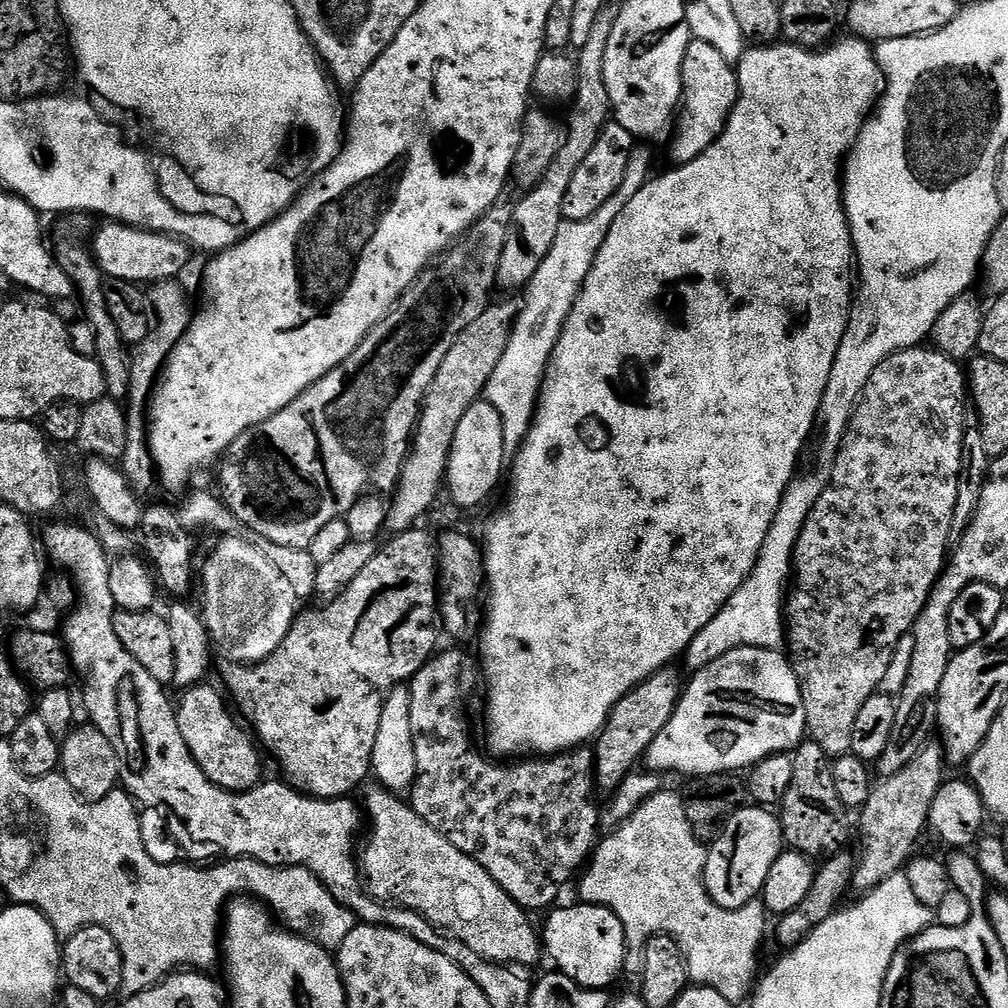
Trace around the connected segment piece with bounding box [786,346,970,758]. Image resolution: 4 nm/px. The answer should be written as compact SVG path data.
M917 346L901 348L893 356L887 356L882 366L878 366L878 370L870 374L870 382L866 382L860 403L852 411L836 461L832 463L828 485L810 510L800 531L794 557L794 587L786 596L786 608L790 613L790 639L786 644L786 652L800 680L802 698L806 706L807 735L811 743L822 746L822 750L826 750L826 754L833 758L851 753L854 722L858 722L862 706L866 706L866 702L875 692L881 691L883 684L880 683L887 678L888 671L892 668L892 659L896 656L896 647L899 646L900 639L903 636L905 639L911 633L918 614L922 614L922 606L926 606L936 580L944 571L950 555L951 523L954 519L954 506L958 502L958 482L962 470L962 438L966 427L964 403L967 405L969 400L970 389L961 361L950 358L945 352L939 352L931 346Z

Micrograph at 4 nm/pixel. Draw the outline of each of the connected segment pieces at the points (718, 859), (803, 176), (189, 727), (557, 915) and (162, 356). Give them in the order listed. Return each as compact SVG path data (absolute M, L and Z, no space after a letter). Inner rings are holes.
M764 806L739 808L708 848L704 884L712 900L726 910L738 910L757 899L764 891L766 878L770 878L774 862L778 862L785 848L784 831L775 811Z
M859 38L851 39L837 39L823 50L809 50L799 48L796 44L780 42L775 46L753 47L753 52L752 49L745 51L742 59L738 61L740 96L736 99L728 124L722 130L720 137L705 152L698 154L694 162L673 167L671 169L673 172L668 172L657 180L656 177L649 179L648 183L642 186L642 190L638 190L638 194L634 194L634 198L626 202L622 214L614 218L614 226L610 226L606 242L602 242L602 250L598 250L598 258L594 258L594 266L582 286L580 296L570 310L556 348L552 351L552 361L549 362L548 372L544 376L544 387L540 389L540 403L536 406L536 417L532 420L532 428L515 453L516 466L510 470L512 489L508 492L508 501L505 502L504 509L489 522L488 529L484 532L484 540L482 539L488 616L486 612L486 619L482 624L484 637L482 635L479 637L478 645L480 644L481 650L484 651L482 676L486 681L486 688L488 684L488 709L485 710L484 716L488 719L487 751L493 757L543 758L595 741L608 725L614 706L618 706L618 702L622 702L622 698L626 698L626 694L634 691L639 684L646 682L646 678L676 662L672 660L680 660L687 652L690 642L694 642L694 638L702 630L702 626L707 626L710 618L714 618L714 614L718 614L718 610L722 610L722 606L730 602L734 590L738 590L738 586L742 586L742 582L746 582L746 578L754 570L756 559L762 550L762 542L766 542L766 534L770 534L770 526L778 514L788 483L797 475L796 463L804 452L804 443L807 442L812 427L817 427L822 394L826 394L826 382L830 382L830 370L834 370L834 358L848 329L854 307L854 249L852 231L844 209L842 165L852 147L856 145L856 139L860 137L868 117L873 115L877 107L884 90L884 71L876 61L876 53L871 43Z
M205 682L187 689L178 700L176 717L182 730L182 738L186 738L186 746L198 766L220 788L227 792L245 792L247 788L255 788L261 783L260 752L261 749L240 729L240 724L228 713L228 704L220 697L216 688Z
M575 902L569 908L556 906L547 913L548 921L542 924L542 948L553 960L555 971L566 974L574 982L578 982L583 988L598 988L601 990L611 989L611 984L615 982L624 972L624 959L628 953L628 943L622 922L608 908L603 908L597 904L585 904Z
M159 280L147 289L146 299L154 319L151 321L146 338L131 349L132 365L130 366L130 388L126 404L127 442L126 450L120 459L120 469L128 480L128 484L138 494L145 494L156 484L155 464L147 443L147 400L151 397L160 378L168 355L178 346L184 332L190 323L190 308L188 312L188 296L184 288L176 280Z

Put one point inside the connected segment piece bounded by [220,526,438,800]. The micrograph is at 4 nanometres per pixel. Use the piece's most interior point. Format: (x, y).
(317, 702)

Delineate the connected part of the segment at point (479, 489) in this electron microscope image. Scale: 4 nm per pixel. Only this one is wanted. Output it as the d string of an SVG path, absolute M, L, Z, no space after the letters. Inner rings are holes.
M483 398L474 402L462 422L458 422L458 430L454 434L454 446L448 459L448 475L446 477L446 492L452 495L452 500L460 508L476 508L488 500L488 495L500 484L500 475L505 475L504 435L502 434L502 418L498 410Z

